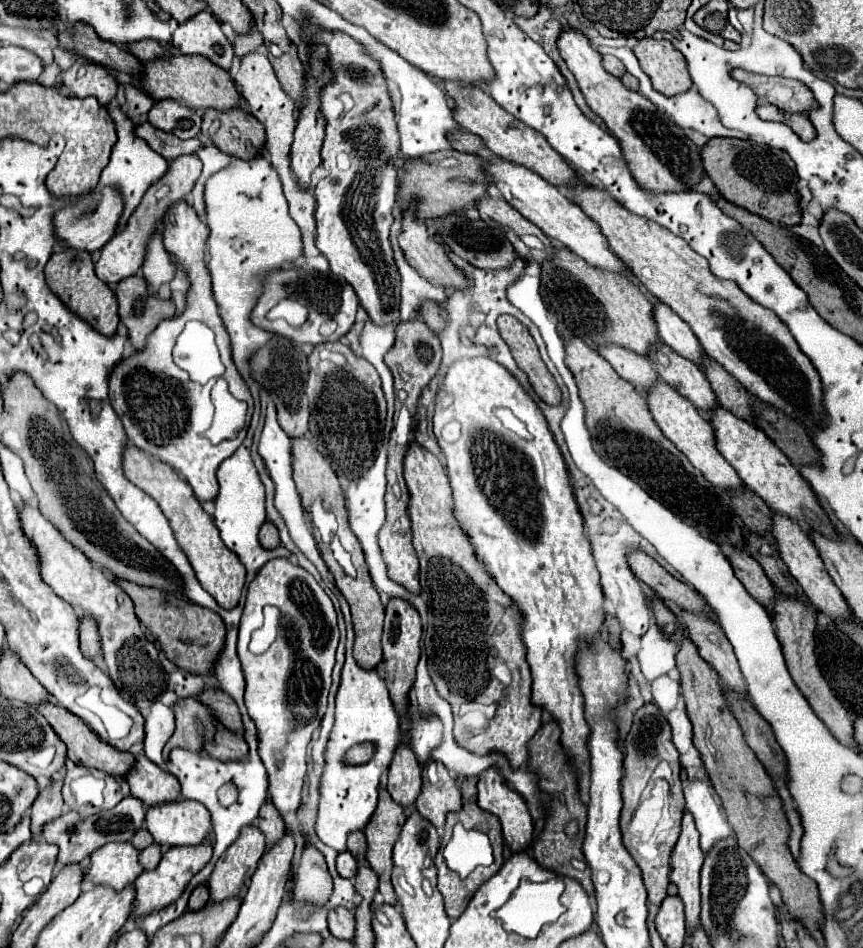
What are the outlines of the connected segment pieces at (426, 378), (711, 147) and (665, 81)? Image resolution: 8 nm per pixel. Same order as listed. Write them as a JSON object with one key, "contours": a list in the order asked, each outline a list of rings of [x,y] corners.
{"contours":[[[[414,319],[410,323],[396,325],[396,343],[394,343],[392,351],[384,357],[384,361],[392,369],[394,375],[398,373],[398,367],[410,375],[408,381],[394,379],[394,393],[398,397],[402,397],[402,401],[410,409],[410,413],[416,413],[418,401],[420,401],[420,395],[422,395],[422,389],[428,387],[428,383],[432,381],[432,377],[436,375],[436,371],[440,367],[440,359],[442,359],[440,339],[426,327],[426,323],[422,319]]],[[[712,137],[702,149],[702,165],[706,175],[714,181],[718,193],[750,213],[756,213],[772,223],[780,223],[792,227],[800,223],[800,209],[798,209],[798,175],[796,165],[792,163],[790,155],[772,149],[768,145],[760,145],[752,139],[730,139],[730,137]]],[[[644,37],[636,43],[634,55],[656,91],[664,95],[678,95],[690,89],[692,79],[686,69],[686,59],[670,41]]]]}

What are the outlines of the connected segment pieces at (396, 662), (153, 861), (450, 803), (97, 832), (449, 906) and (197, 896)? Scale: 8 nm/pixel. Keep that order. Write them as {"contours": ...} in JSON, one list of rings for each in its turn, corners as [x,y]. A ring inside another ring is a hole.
{"contours":[[[[390,597],[384,607],[384,635],[382,635],[382,649],[384,649],[384,663],[386,663],[386,685],[392,695],[392,701],[400,707],[400,715],[404,715],[404,707],[408,707],[408,691],[412,687],[414,669],[420,659],[420,637],[422,637],[422,623],[418,611],[400,597]]],[[[152,843],[150,847],[146,847],[142,853],[140,853],[140,865],[146,869],[146,871],[152,871],[156,869],[156,865],[160,863],[162,859],[162,847]]],[[[438,761],[438,775],[440,781],[436,785],[430,785],[424,775],[424,785],[416,799],[416,807],[418,813],[440,831],[444,829],[446,813],[462,809],[462,795],[460,789],[456,787],[456,781],[448,775],[446,767],[440,761]]],[[[126,797],[114,809],[100,811],[92,817],[86,817],[84,821],[76,811],[68,811],[66,815],[60,815],[52,823],[48,823],[48,827],[44,827],[44,831],[42,831],[42,837],[46,843],[52,843],[60,849],[58,857],[56,857],[58,865],[72,865],[72,863],[82,863],[84,859],[90,857],[92,851],[96,851],[98,847],[102,847],[110,841],[126,843],[128,839],[132,839],[136,835],[136,831],[140,831],[144,827],[144,821],[146,821],[144,803],[136,797]]],[[[438,875],[438,891],[444,897],[446,913],[450,919],[458,919],[458,915],[466,909],[476,889],[478,887],[476,883],[472,883],[472,879],[456,881],[452,875]]],[[[202,885],[202,887],[196,887],[190,895],[190,901],[188,901],[188,911],[198,911],[202,909],[204,905],[208,903],[208,887]]]]}

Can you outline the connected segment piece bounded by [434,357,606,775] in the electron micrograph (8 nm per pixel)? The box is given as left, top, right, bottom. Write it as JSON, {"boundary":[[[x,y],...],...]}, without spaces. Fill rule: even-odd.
{"boundary":[[[462,359],[452,363],[440,393],[436,397],[434,433],[448,461],[448,477],[454,491],[454,515],[464,525],[472,539],[478,559],[484,563],[488,573],[496,579],[500,589],[508,593],[518,609],[524,613],[522,639],[526,645],[526,659],[532,669],[532,703],[546,709],[562,727],[562,743],[570,757],[570,763],[578,775],[588,773],[588,749],[586,737],[590,733],[584,719],[584,697],[578,689],[578,677],[574,671],[574,657],[584,639],[592,639],[604,625],[602,591],[596,571],[596,563],[590,553],[588,537],[584,535],[582,515],[576,505],[570,475],[564,457],[554,441],[552,431],[534,403],[534,399],[520,387],[506,367],[494,359]],[[494,407],[508,407],[514,415],[526,423],[534,441],[520,439],[514,431],[504,429],[500,419],[494,415]],[[440,437],[460,437],[456,443],[448,443]]]}

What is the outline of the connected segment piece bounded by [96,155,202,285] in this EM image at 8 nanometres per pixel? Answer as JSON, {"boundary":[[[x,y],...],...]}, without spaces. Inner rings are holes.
{"boundary":[[[184,155],[180,159],[174,159],[170,161],[170,169],[168,173],[158,179],[142,197],[140,205],[136,207],[136,211],[132,213],[132,217],[128,219],[126,227],[116,233],[106,247],[102,247],[102,255],[96,263],[96,275],[108,283],[108,285],[116,285],[118,281],[130,277],[130,275],[136,275],[138,269],[142,267],[144,259],[146,259],[146,247],[148,247],[148,241],[152,239],[152,235],[158,231],[158,223],[162,221],[162,217],[166,215],[166,211],[170,209],[170,205],[174,205],[176,201],[182,201],[186,199],[192,189],[194,189],[194,183],[196,179],[200,177],[200,171],[202,171],[202,161],[196,157],[196,155]]]}

